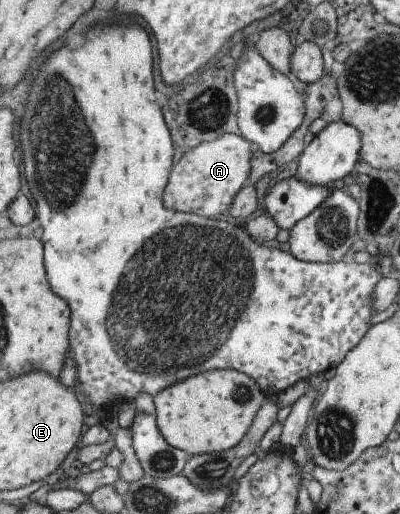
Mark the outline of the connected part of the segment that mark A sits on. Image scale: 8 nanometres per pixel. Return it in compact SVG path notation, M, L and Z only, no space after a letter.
M226 133L214 141L200 143L174 164L170 190L166 190L166 206L204 218L228 214L237 194L250 178L253 158L252 144L241 134Z

